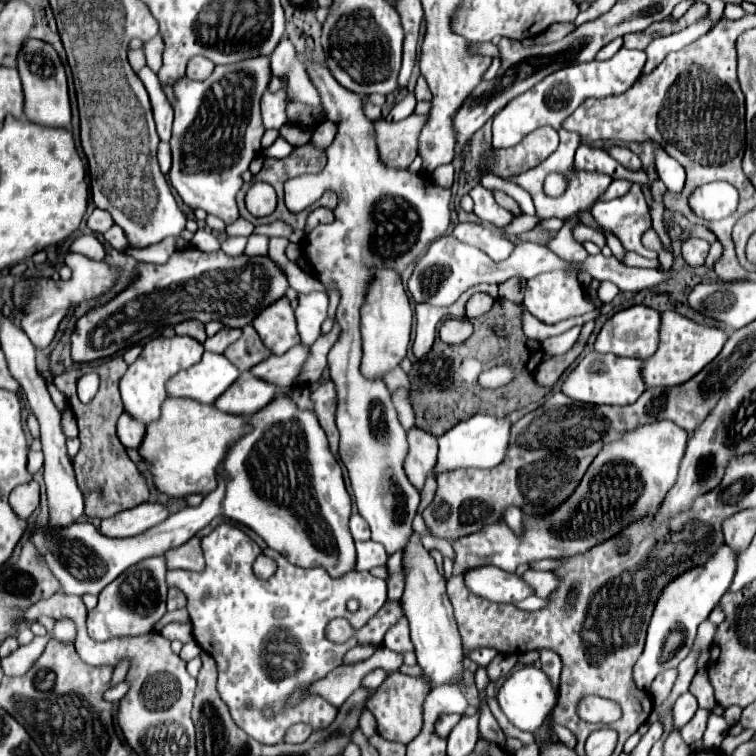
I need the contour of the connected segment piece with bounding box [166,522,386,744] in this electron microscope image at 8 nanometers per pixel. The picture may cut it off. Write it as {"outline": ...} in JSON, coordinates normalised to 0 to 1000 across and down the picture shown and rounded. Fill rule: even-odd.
{"outline":[[[299,690],[288,693],[275,709],[267,712],[267,730],[272,738],[272,754],[267,759],[249,757],[249,754],[222,754],[220,772],[233,775],[235,780],[241,780],[249,788],[246,807],[251,812],[257,847],[262,849],[262,854],[270,862],[275,862],[286,873],[288,918],[304,937],[304,944],[307,944],[307,952],[312,955],[312,960],[320,963],[328,974],[333,974],[336,979],[341,979],[347,984],[373,981],[378,966],[386,958],[403,956],[410,959],[414,966],[435,960],[444,950],[447,937],[442,937],[423,921],[410,921],[410,923],[402,923],[402,929],[389,937],[368,939],[368,944],[362,950],[349,950],[347,934],[352,934],[352,929],[354,931],[362,929],[362,934],[365,934],[365,929],[373,929],[381,918],[410,907],[410,902],[418,902],[418,899],[429,897],[434,889],[439,889],[442,884],[447,884],[452,878],[455,865],[463,857],[468,857],[474,849],[471,849],[471,844],[463,844],[455,852],[437,849],[429,841],[431,825],[439,817],[458,817],[468,833],[476,833],[508,802],[511,770],[492,762],[489,757],[463,757],[463,759],[442,767],[434,762],[434,757],[429,751],[410,751],[410,754],[394,751],[357,725],[352,725],[349,733],[357,735],[368,746],[368,751],[365,751],[362,762],[357,762],[354,767],[344,767],[336,759],[333,746],[347,728],[317,698],[299,693]],[[466,791],[474,794],[474,799],[476,799],[474,810],[463,810],[458,804],[458,796]]]}

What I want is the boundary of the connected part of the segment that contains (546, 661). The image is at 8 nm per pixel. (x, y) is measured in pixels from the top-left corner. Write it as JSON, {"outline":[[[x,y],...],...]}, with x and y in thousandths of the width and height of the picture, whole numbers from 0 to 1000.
{"outline":[[[714,860],[714,878],[717,878],[717,886],[728,894],[728,899],[730,899],[735,913],[735,921],[738,922],[741,884],[743,884],[741,868],[735,862],[730,862],[730,860]]]}

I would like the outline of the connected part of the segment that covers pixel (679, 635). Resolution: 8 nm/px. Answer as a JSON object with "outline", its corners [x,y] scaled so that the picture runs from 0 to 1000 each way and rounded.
{"outline":[[[958,720],[931,749],[921,749],[921,751],[910,754],[884,772],[884,778],[876,783],[876,788],[868,796],[868,804],[865,804],[865,812],[862,812],[862,820],[857,828],[852,862],[847,865],[847,870],[839,878],[836,894],[847,913],[857,913],[862,899],[873,889],[878,889],[884,884],[894,884],[910,868],[910,862],[915,860],[926,823],[931,823],[939,815],[944,802],[963,783],[966,770],[974,757],[974,743],[976,743],[976,733],[968,730],[968,725],[963,725]]]}

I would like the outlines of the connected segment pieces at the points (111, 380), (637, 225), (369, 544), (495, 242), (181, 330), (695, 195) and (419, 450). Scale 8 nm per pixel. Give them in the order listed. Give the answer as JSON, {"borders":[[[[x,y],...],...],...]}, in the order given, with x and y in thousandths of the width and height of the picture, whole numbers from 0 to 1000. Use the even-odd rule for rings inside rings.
{"borders":[[[[151,471],[138,476],[135,481],[108,481],[106,487],[95,487],[82,492],[79,497],[71,500],[71,511],[82,513],[87,521],[87,529],[101,550],[103,569],[106,569],[106,598],[98,603],[98,622],[103,632],[103,643],[111,653],[111,680],[116,685],[146,685],[161,675],[177,672],[188,664],[196,661],[196,643],[190,632],[185,630],[180,614],[169,606],[164,590],[159,587],[153,577],[153,556],[164,545],[159,519],[156,519],[156,503],[167,492],[167,479],[161,471]],[[114,492],[130,492],[132,497],[132,513],[124,529],[119,534],[108,534],[101,521],[101,505],[114,495]],[[140,577],[143,577],[143,593],[140,593]]],[[[836,243],[836,249],[820,262],[791,267],[783,275],[783,286],[791,299],[810,307],[828,331],[852,341],[870,341],[870,333],[852,328],[847,320],[847,312],[862,302],[860,275],[847,243]]],[[[495,714],[471,717],[471,730],[474,730],[471,754],[492,754],[495,749],[511,749],[513,733],[511,733],[508,722]]],[[[638,294],[606,296],[595,307],[595,312],[606,315],[608,320],[635,328],[646,339],[675,339],[675,333],[680,331],[680,323],[667,310],[661,310],[653,299],[638,296]]],[[[251,423],[251,426],[238,426],[235,431],[230,431],[230,437],[233,437],[233,442],[249,442],[249,444],[259,447],[262,452],[270,452],[270,450],[272,450],[270,429],[257,426],[257,423]]],[[[960,241],[929,243],[913,257],[910,270],[925,287],[933,291],[955,291],[974,278],[976,251]]],[[[550,563],[542,566],[537,574],[540,574],[542,595],[540,595],[540,603],[534,611],[534,622],[537,622],[537,630],[542,632],[545,643],[558,648],[563,630],[571,624],[571,619],[577,614],[577,598],[579,598],[577,577],[566,574]]]]}

